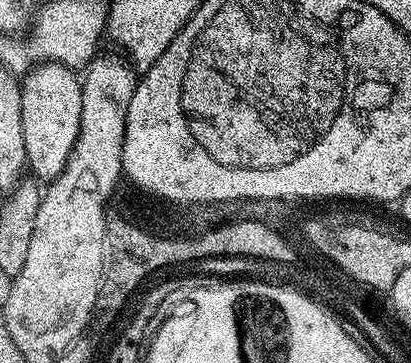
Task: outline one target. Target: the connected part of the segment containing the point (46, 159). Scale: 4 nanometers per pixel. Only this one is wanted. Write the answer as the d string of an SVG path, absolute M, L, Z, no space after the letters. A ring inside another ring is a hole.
M41 62L31 68L24 73L25 80L23 76L20 81L23 100L23 146L27 146L28 171L34 172L32 175L38 181L50 182L67 166L76 139L79 138L80 114L83 109L82 81L78 73L66 64Z

